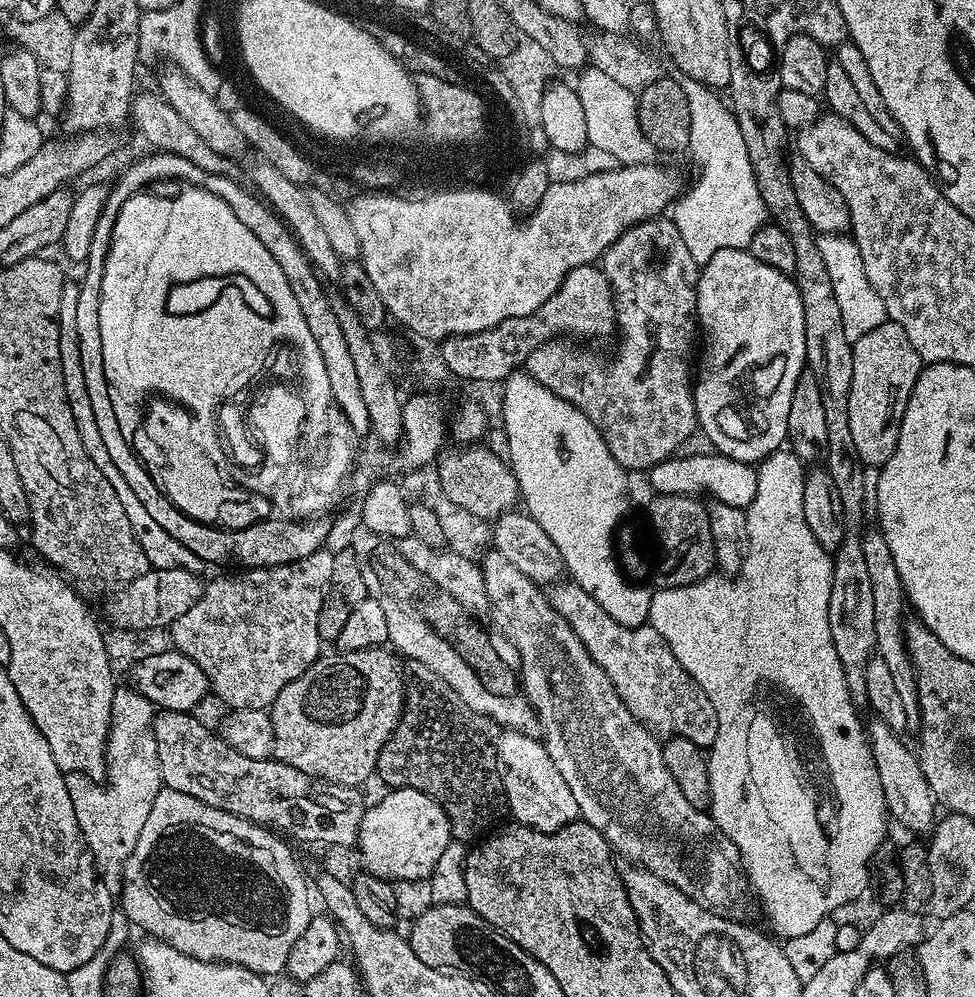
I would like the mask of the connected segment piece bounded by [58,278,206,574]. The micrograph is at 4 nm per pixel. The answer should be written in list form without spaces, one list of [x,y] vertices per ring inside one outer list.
[[[65,279],[62,306],[58,310],[58,350],[64,358],[62,382],[66,386],[66,398],[70,402],[70,414],[74,414],[74,426],[78,426],[78,438],[82,438],[82,446],[86,446],[86,454],[90,454],[94,466],[98,466],[98,470],[102,470],[102,474],[106,474],[106,482],[110,482],[110,486],[114,486],[114,490],[118,494],[118,502],[122,502],[122,510],[126,510],[126,518],[130,518],[134,538],[138,538],[138,546],[142,546],[149,565],[162,570],[190,570],[197,574],[203,573],[202,570],[205,571],[206,568],[204,560],[198,558],[198,554],[193,554],[191,550],[186,550],[186,546],[182,546],[182,542],[178,542],[178,538],[170,538],[170,534],[166,534],[166,530],[162,530],[162,526],[158,526],[158,522],[154,522],[154,518],[150,518],[146,506],[142,506],[142,502],[138,502],[134,490],[130,490],[126,478],[122,478],[122,473],[118,470],[118,466],[114,466],[106,445],[102,442],[102,430],[98,430],[98,425],[94,423],[94,409],[90,407],[90,394],[86,394],[86,378],[82,378],[82,358],[78,358],[76,353],[78,350],[76,304],[79,289],[80,285],[75,279]]]

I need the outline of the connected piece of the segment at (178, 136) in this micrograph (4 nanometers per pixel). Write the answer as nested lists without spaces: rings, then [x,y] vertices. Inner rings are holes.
[[[137,91],[133,95],[130,107],[130,124],[136,127],[137,134],[149,144],[149,149],[178,154],[178,158],[186,158],[188,165],[193,169],[201,168],[201,170],[196,170],[209,177],[235,177],[237,161],[231,156],[223,156],[210,150],[210,146],[206,146],[206,142],[202,142],[202,138],[198,138],[198,133],[183,120],[182,114],[178,114],[178,110],[174,110],[174,106],[165,102],[163,96],[155,91],[152,92]]]

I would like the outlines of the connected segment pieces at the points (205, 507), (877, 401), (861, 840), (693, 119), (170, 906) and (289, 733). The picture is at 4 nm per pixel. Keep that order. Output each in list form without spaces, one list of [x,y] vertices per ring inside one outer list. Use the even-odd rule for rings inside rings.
[[[163,398],[153,399],[147,405],[143,418],[142,436],[144,434],[160,455],[158,483],[172,499],[174,506],[178,506],[192,520],[198,520],[202,524],[228,526],[233,520],[233,525],[244,526],[249,522],[265,519],[267,512],[264,511],[269,511],[270,505],[264,497],[256,495],[239,483],[229,482],[223,471],[215,471],[215,459],[198,456],[198,448],[188,433],[188,420],[190,424],[190,412],[187,408],[181,408]]]
[[[885,320],[882,326],[862,334],[852,345],[854,358],[854,378],[850,378],[850,434],[854,438],[854,446],[858,450],[861,465],[876,464],[883,466],[894,454],[894,446],[898,442],[902,414],[906,410],[906,402],[914,390],[914,382],[918,382],[918,374],[922,361],[918,350],[910,346],[910,338],[906,338],[906,330],[893,320]]]
[[[781,450],[772,452],[764,460],[761,460],[756,468],[756,477],[758,478],[758,490],[756,497],[751,506],[746,509],[748,518],[748,533],[750,534],[750,546],[748,547],[748,557],[742,566],[742,570],[737,572],[735,576],[729,578],[723,574],[713,574],[705,580],[694,582],[690,586],[678,586],[677,588],[656,588],[652,593],[652,601],[650,602],[650,614],[648,615],[648,623],[652,625],[654,630],[658,630],[658,634],[662,634],[662,638],[666,638],[666,646],[670,646],[670,650],[674,654],[674,658],[678,658],[678,662],[682,666],[682,670],[686,670],[690,674],[690,678],[694,678],[694,682],[698,682],[698,686],[702,686],[702,690],[710,698],[710,702],[716,704],[716,713],[718,714],[718,738],[714,738],[711,748],[707,749],[706,755],[708,759],[708,774],[710,776],[710,815],[712,820],[722,830],[722,834],[726,834],[726,838],[730,838],[734,842],[734,846],[738,846],[738,854],[743,871],[746,873],[747,883],[754,891],[760,895],[760,900],[764,903],[764,908],[768,911],[768,916],[772,919],[771,931],[777,937],[789,940],[790,938],[798,938],[798,934],[806,934],[810,930],[814,930],[814,926],[818,926],[818,922],[829,919],[833,915],[836,904],[843,908],[844,900],[848,897],[855,896],[860,892],[860,888],[864,887],[864,861],[868,858],[868,854],[875,848],[876,841],[880,840],[881,828],[888,824],[887,805],[884,802],[884,794],[880,779],[878,778],[878,770],[874,766],[874,758],[872,757],[872,746],[868,742],[865,727],[861,724],[860,718],[856,714],[857,707],[852,702],[852,695],[848,693],[846,686],[846,678],[842,670],[842,662],[838,662],[838,650],[834,650],[834,638],[830,638],[830,618],[828,617],[828,607],[830,606],[830,590],[832,589],[832,556],[825,551],[822,546],[818,546],[818,538],[814,538],[814,534],[810,532],[810,526],[806,526],[806,514],[802,514],[802,490],[804,489],[804,477],[806,475],[806,466],[803,461],[796,457],[796,453],[791,450]]]
[[[684,76],[679,81],[690,108],[690,138],[687,151],[692,160],[700,167],[700,173],[692,184],[692,189],[685,191],[671,205],[670,218],[678,226],[678,234],[682,234],[682,242],[690,246],[690,258],[694,258],[697,266],[703,266],[718,254],[718,250],[727,248],[747,248],[750,238],[769,219],[768,210],[762,202],[762,194],[758,194],[756,172],[752,169],[750,154],[746,150],[746,138],[742,138],[738,130],[738,122],[732,117],[732,109],[723,99],[720,100],[715,91],[701,80]]]
[[[161,787],[158,798],[154,798],[154,806],[150,806],[150,815],[146,817],[146,822],[142,826],[142,835],[138,838],[138,846],[134,846],[134,854],[130,854],[130,858],[124,867],[124,883],[121,884],[118,893],[119,907],[128,915],[129,922],[132,926],[135,926],[137,929],[140,927],[144,931],[144,934],[159,940],[161,944],[169,944],[170,946],[174,946],[174,950],[182,950],[182,954],[190,954],[194,958],[205,960],[206,962],[214,962],[215,964],[237,964],[246,970],[256,973],[257,976],[273,978],[272,976],[278,975],[279,972],[283,973],[287,969],[290,950],[294,946],[294,942],[298,942],[298,938],[302,938],[302,930],[306,930],[306,926],[311,922],[314,915],[312,904],[308,901],[308,888],[310,892],[309,881],[308,884],[304,881],[304,876],[300,873],[300,864],[296,861],[295,854],[283,842],[285,843],[275,831],[269,830],[259,824],[251,824],[249,820],[244,820],[241,816],[230,814],[226,810],[218,810],[214,806],[206,806],[206,802],[198,802],[198,798],[190,798],[190,794],[182,794],[173,788]]]
[[[387,647],[340,652],[335,655],[321,655],[301,676],[294,678],[294,682],[287,684],[278,698],[274,698],[270,705],[274,756],[286,766],[294,766],[294,770],[310,774],[315,780],[355,788],[364,786],[368,779],[373,779],[378,754],[392,737],[392,731],[396,729],[400,716],[404,713],[406,680],[405,677],[400,677],[397,657]]]

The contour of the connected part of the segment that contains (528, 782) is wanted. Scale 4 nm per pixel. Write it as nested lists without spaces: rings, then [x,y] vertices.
[[[513,730],[501,731],[500,741],[496,747],[500,760],[500,772],[504,783],[504,794],[507,800],[507,811],[512,811],[511,819],[517,824],[525,824],[539,832],[557,832],[568,824],[580,820],[578,802],[566,786],[566,778],[550,762],[543,743],[536,736]]]

